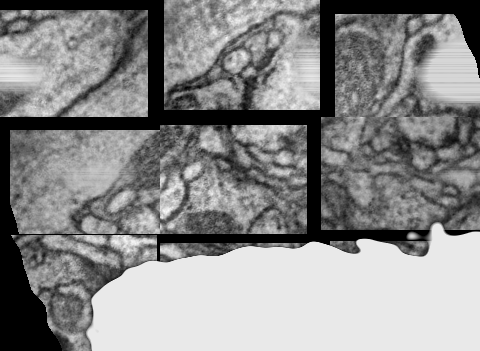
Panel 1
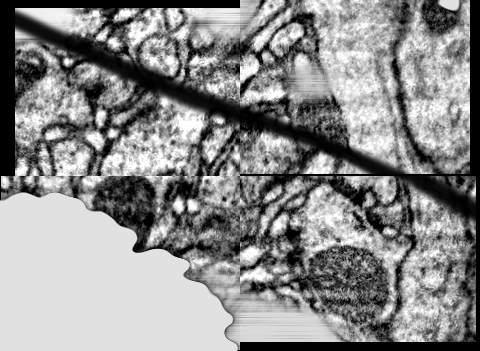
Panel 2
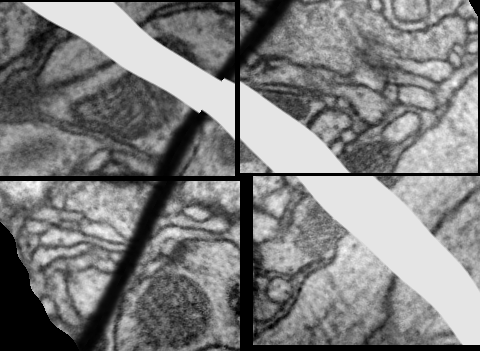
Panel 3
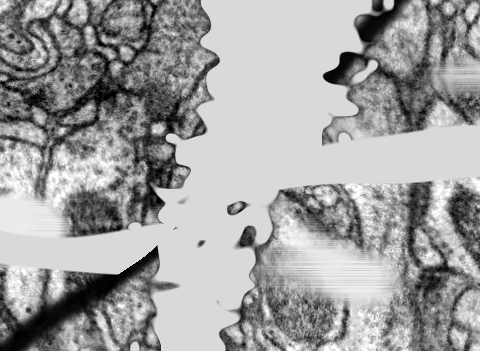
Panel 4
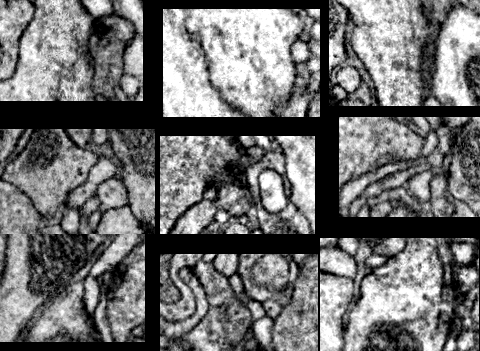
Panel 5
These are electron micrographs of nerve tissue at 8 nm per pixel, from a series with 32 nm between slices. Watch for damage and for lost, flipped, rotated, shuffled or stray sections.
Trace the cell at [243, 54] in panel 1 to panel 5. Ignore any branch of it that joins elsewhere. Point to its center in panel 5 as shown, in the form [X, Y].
[350, 79]

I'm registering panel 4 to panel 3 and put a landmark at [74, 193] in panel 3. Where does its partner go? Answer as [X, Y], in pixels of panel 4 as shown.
[109, 326]

